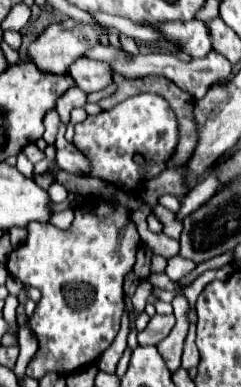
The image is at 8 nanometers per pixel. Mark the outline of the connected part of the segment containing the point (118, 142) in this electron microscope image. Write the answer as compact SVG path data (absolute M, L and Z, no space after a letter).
M152 93L128 97L110 111L86 117L86 121L76 125L74 135L74 145L90 159L92 177L108 181L120 189L126 189L130 191L130 195L138 193L144 181L144 169L140 169L140 165L134 163L134 155L142 153L146 157L146 171L158 175L160 171L164 171L164 161L172 155L176 141L178 141L176 115L160 95Z

